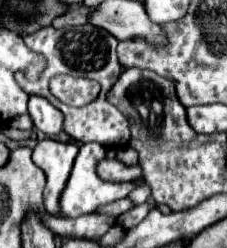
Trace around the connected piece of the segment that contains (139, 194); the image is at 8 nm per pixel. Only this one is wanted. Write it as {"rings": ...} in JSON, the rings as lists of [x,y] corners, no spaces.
{"rings":[[[148,184],[138,186],[138,188],[134,188],[134,190],[128,194],[128,198],[134,202],[134,206],[144,204],[144,202],[148,200],[148,196],[150,196],[150,186],[148,186]]]}

